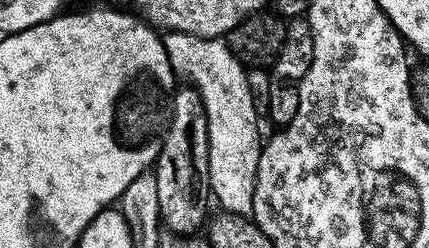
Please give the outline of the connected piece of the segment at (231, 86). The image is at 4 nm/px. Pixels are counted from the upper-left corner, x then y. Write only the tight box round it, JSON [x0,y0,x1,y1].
[164,32,263,214]

